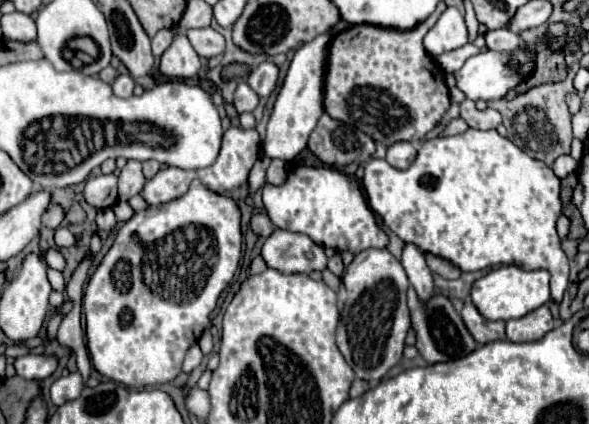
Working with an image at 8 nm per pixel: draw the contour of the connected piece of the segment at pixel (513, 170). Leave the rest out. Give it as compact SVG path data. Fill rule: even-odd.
M467 130L465 134L457 134L457 136L443 136L443 138L433 138L433 140L425 140L419 154L417 154L417 160L405 170L395 170L393 166L389 166L385 160L377 160L377 158L371 158L369 162L365 162L365 174L363 174L363 180L361 180L361 186L363 186L363 194L367 198L367 204L369 208L373 210L373 214L377 218L381 218L381 222L393 230L403 242L413 242L417 244L421 250L425 252L431 252L435 256L441 256L445 260L449 260L451 264L455 264L461 272L481 272L485 268L491 268L491 266L499 266L499 264L515 264L517 268L523 268L523 270L547 270L551 274L551 298L555 302L561 302L563 298L563 292L567 288L567 280L569 280L569 260L565 256L565 252L561 250L561 240L557 236L557 230L555 230L555 222L557 218L561 216L561 200L559 200L559 190L561 190L561 180L553 174L553 170L549 166L543 166L543 162L539 160L533 160L529 158L527 154L523 154L523 150L519 150L511 140L503 138L497 130L491 130L491 132L481 132L481 130Z

